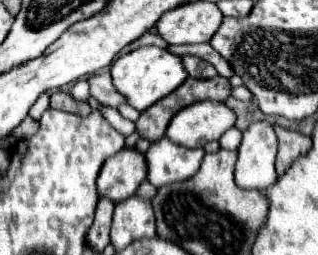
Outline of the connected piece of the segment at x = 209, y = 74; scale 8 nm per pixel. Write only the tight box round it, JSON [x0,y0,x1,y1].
[182,56,218,80]

